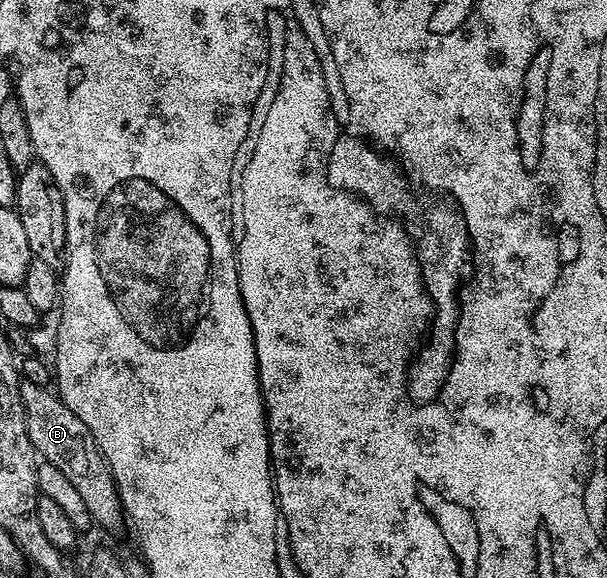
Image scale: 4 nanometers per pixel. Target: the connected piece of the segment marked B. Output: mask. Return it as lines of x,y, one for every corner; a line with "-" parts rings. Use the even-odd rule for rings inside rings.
24,381
19,384
21,389
21,404
24,405
25,428
35,449
35,454
60,470
67,478
79,496
83,498
88,508
91,520
98,526
112,529
124,521
124,508
119,501
119,493
115,487
110,467
98,451
98,446
88,427
80,417
66,405
59,396
49,388
32,385

